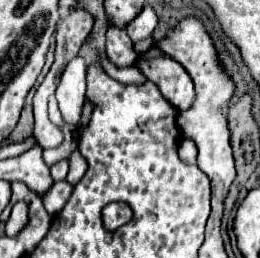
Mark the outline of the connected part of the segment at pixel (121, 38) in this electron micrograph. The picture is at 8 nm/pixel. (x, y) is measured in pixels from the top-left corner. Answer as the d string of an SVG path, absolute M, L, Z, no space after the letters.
M110 27L106 33L106 55L112 63L120 65L134 65L138 55L132 49L132 39L128 39L124 29Z

